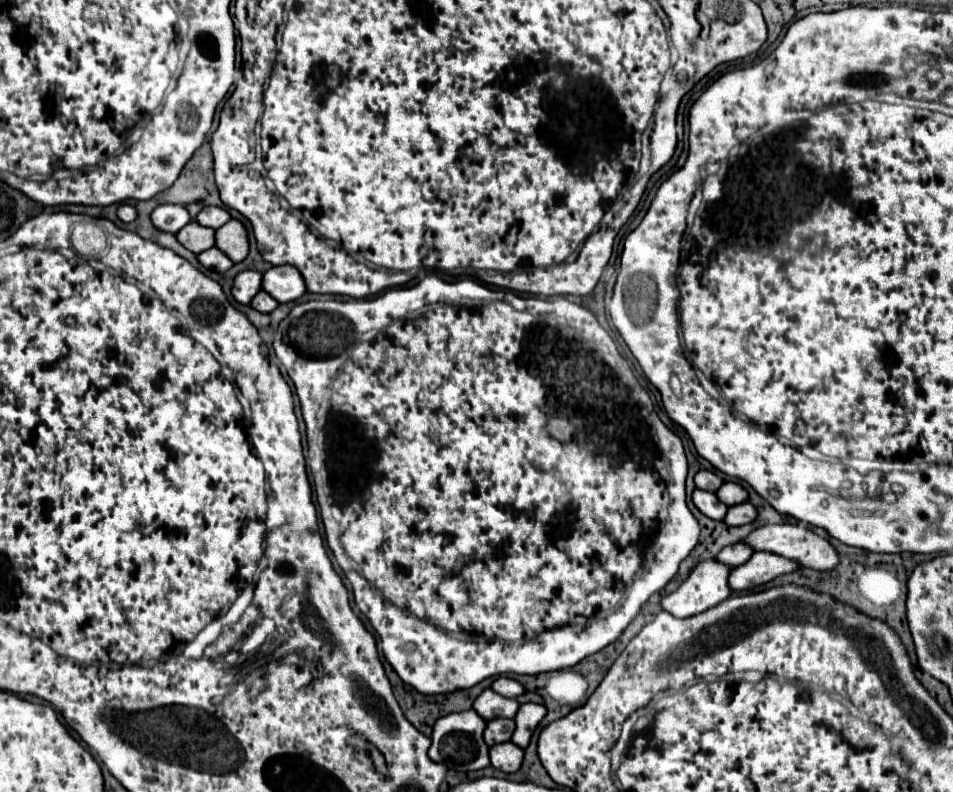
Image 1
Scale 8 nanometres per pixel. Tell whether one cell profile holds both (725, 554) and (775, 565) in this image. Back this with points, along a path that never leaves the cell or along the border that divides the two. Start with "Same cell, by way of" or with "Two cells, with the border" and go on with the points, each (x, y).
Two cells, with the border (734, 569), (737, 566), (740, 566), (741, 564), (745, 564), (745, 562), (748, 562), (751, 559), (751, 556), (754, 554), (754, 551)

